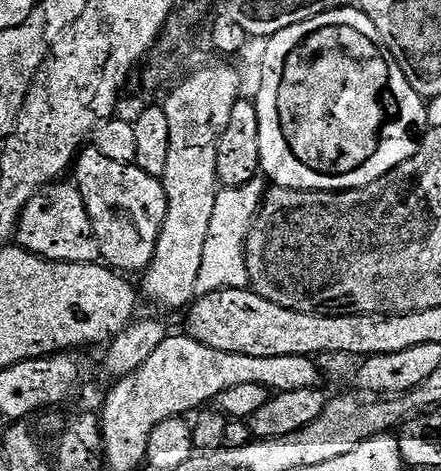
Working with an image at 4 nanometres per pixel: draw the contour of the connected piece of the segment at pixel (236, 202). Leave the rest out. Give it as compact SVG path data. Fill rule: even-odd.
M261 177L252 179L242 187L227 187L218 190L215 197L215 209L211 212L211 225L207 225L207 241L203 244L199 277L195 277L195 289L198 296L227 289L244 291L249 287L245 242L261 202L265 200L266 190L266 180Z

